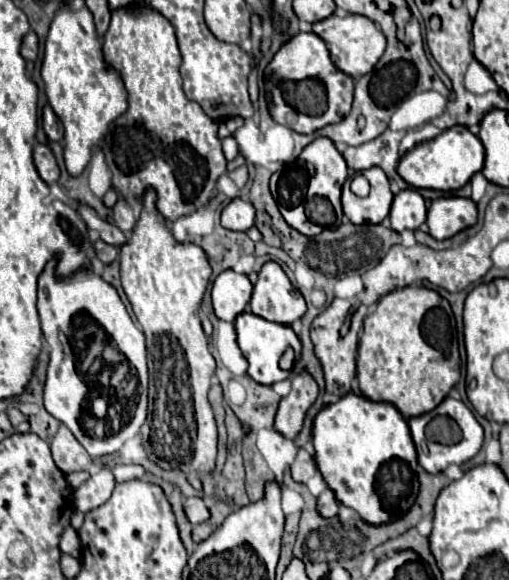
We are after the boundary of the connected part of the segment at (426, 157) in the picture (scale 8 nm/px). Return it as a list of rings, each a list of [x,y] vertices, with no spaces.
[[[453,126],[443,130],[433,140],[421,142],[409,152],[405,152],[401,156],[401,162],[397,164],[397,172],[407,184],[415,188],[433,188],[449,192],[465,186],[471,180],[471,176],[483,168],[483,160],[485,160],[485,148],[481,140],[473,136],[469,128]]]

